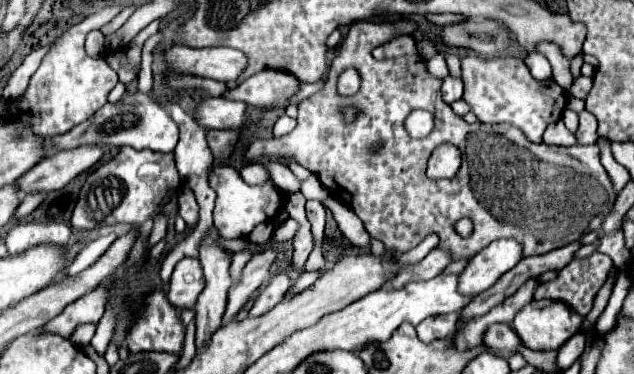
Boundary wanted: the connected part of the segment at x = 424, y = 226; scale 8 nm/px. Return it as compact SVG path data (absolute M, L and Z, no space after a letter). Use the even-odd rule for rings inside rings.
M411 19L381 21L381 23L373 23L373 21L357 21L357 23L353 23L353 25L349 27L345 39L341 41L339 49L337 49L337 55L335 55L333 61L331 61L331 67L328 69L327 81L325 81L323 89L317 91L315 95L311 95L309 99L305 99L303 103L299 103L297 127L295 127L289 135L283 135L283 137L279 137L279 139L255 139L255 141L249 145L249 149L245 151L243 163L251 163L251 161L257 161L257 159L263 159L263 157L273 157L273 155L277 155L277 157L281 157L281 159L283 159L283 157L289 157L291 161L295 161L295 163L307 167L311 173L315 171L315 173L319 175L321 183L329 189L329 193L331 193L335 199L341 199L343 203L347 203L347 205L357 213L357 217L361 217L361 221L363 221L367 233L369 233L373 239L383 241L383 245L385 245L387 249L393 249L393 251L399 251L399 253L405 253L405 251L417 247L417 245L425 239L427 233L433 233L433 231L435 231L435 233L439 235L439 245L437 245L437 247L439 247L439 249L453 249L453 261L471 259L479 249L483 249L485 245L489 245L489 243L493 243L495 239L501 239L501 237L505 237L505 239L515 239L515 241L521 243L521 247L523 247L523 257L531 257L531 255L541 255L541 253L547 253L547 251L551 251L551 249L565 247L565 245L569 245L569 243L573 243L573 241L579 241L585 233L601 231L603 219L605 219L605 217L611 213L611 209L613 209L613 203L615 203L615 199L617 199L617 191L613 189L613 183L609 181L609 175L605 173L603 165L599 163L599 147L597 147L597 145L585 145L585 147L583 147L583 145L555 147L555 145L545 145L545 143L533 143L533 141L529 141L529 139L527 139L517 127L513 127L513 125L483 125L483 123L469 125L469 123L463 121L463 117L455 115L453 109L443 101L443 97L441 97L441 79L433 77L433 75L427 71L427 63L425 63L425 59L423 59L421 55L415 55L415 57L395 57L395 59L389 59L389 61L375 61L375 59L371 57L371 51L373 51L373 47L375 47L375 41L387 41L387 39L393 39L393 37L397 37L397 35L411 35L415 29L417 29L417 23L411 21ZM347 67L355 67L355 69L359 71L359 75L361 75L361 89L359 89L353 97L341 97L341 95L337 93L337 77L339 77L339 73L341 73L343 69L347 69ZM345 107L357 109L357 117L355 117L351 123L345 123L345 119L343 119L343 109L345 109ZM413 107L425 109L425 111L433 111L433 115L435 115L435 129L433 129L431 135L425 137L425 139L411 139L411 137L407 135L405 127L403 127L405 115L409 115L409 113L413 111ZM469 133L479 133L479 135L483 135L483 151L489 151L489 171L485 169L483 175L479 177L479 191L477 191L477 187L471 185L469 163L467 163L467 157L465 157L465 147L467 147L467 137L469 137ZM441 143L453 143L453 145L459 147L461 153L463 153L463 163L461 163L461 167L459 167L459 171L457 171L457 177L453 177L451 181L445 181L445 179L433 181L433 179L429 179L429 177L425 175L427 159L429 159L429 155L433 153L433 149L435 149L437 145L441 145ZM461 217L469 217L469 219L473 221L473 225L475 225L471 237L467 237L467 239L459 237L459 235L453 231L453 223L455 223L457 219L461 219Z

